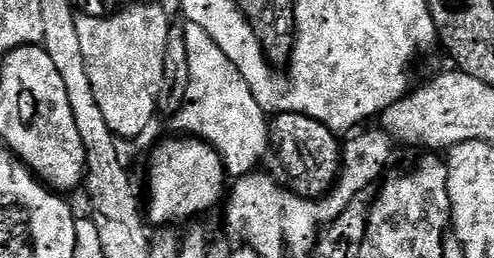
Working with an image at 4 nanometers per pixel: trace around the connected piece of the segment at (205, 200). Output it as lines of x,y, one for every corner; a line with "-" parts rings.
176,137
160,143
152,151
152,160
148,163
148,195
152,200
146,203
146,219
149,224
172,225
175,219
190,219
194,215
210,208
225,194
226,172
220,155
208,143
199,137

